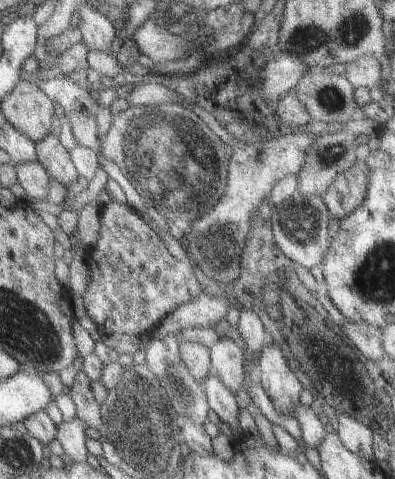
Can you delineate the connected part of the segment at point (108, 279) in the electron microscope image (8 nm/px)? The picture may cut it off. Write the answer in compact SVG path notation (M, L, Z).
M111 201L101 205L100 227L95 244L87 251L89 284L80 294L86 315L96 324L96 330L105 335L135 335L146 337L162 318L173 312L179 304L197 298L201 289L188 264L171 256L163 241L145 224L141 216L129 205Z

